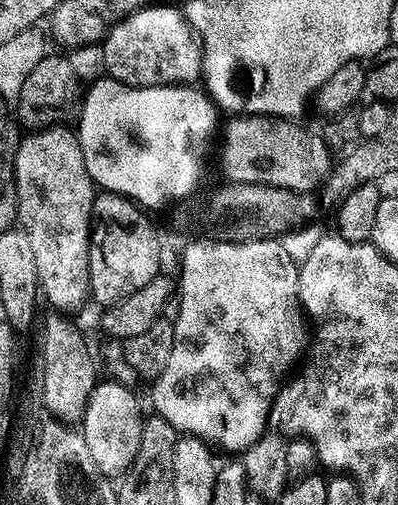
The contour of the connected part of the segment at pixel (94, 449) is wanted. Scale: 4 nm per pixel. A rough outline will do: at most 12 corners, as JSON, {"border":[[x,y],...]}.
{"border":[[120,382],[90,392],[82,433],[109,480],[135,464],[145,411]]}

